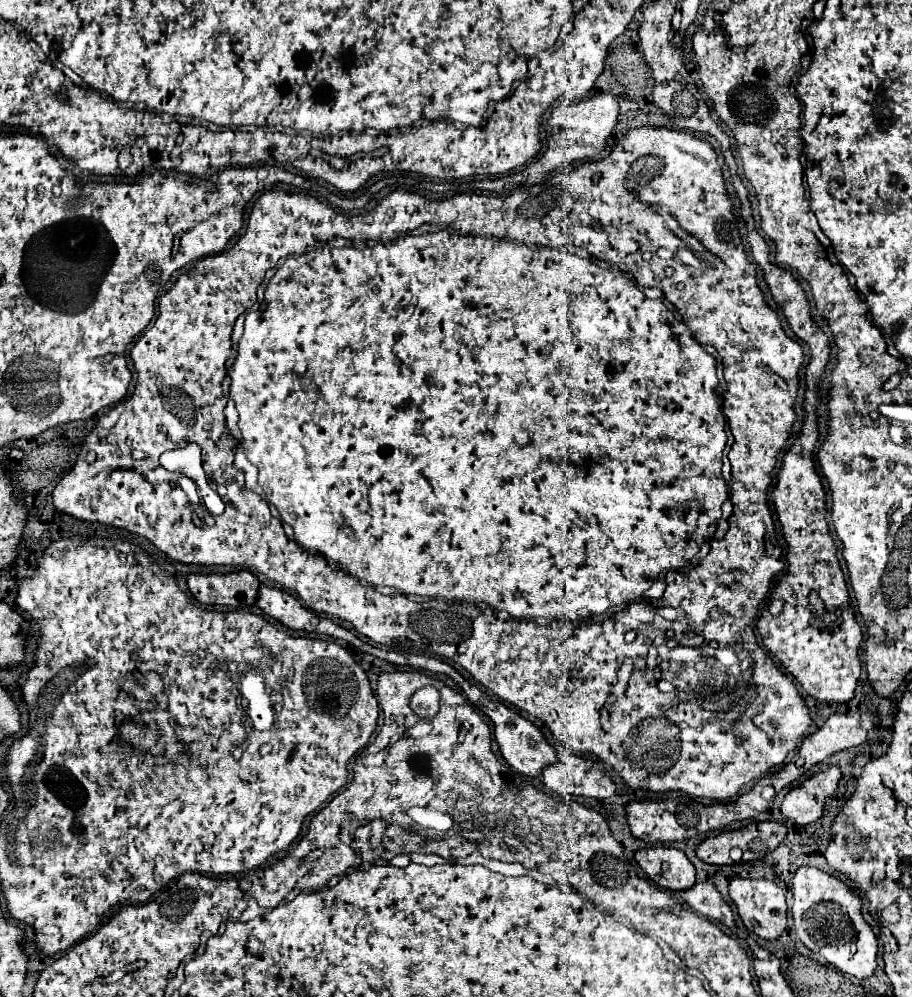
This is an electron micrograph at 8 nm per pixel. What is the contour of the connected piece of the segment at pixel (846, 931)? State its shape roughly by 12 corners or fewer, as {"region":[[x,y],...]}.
{"region":[[801,866],[793,928],[809,950],[859,980],[877,968],[861,900]]}

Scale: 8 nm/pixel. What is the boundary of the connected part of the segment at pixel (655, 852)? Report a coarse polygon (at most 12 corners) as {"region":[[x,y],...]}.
{"region":[[677,848],[635,852],[641,870],[665,890],[687,890],[695,868]]}

